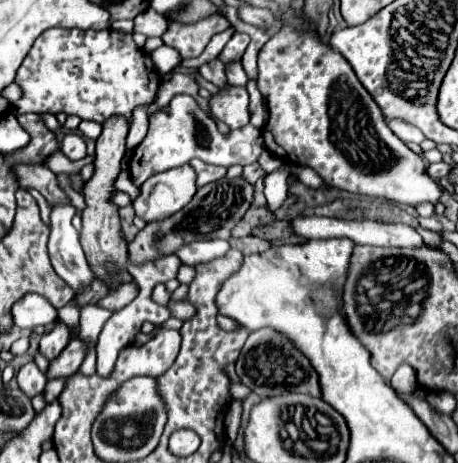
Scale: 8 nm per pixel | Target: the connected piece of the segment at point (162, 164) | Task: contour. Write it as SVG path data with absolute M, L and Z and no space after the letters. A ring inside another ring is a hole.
M175 95L171 103L149 117L149 133L141 141L141 145L133 151L129 161L131 179L135 185L141 185L153 173L167 171L171 167L181 167L191 159L201 159L209 165L251 165L259 159L265 149L261 129L253 125L245 125L239 129L239 139L229 139L217 129L217 123L199 107L199 103L191 95Z

